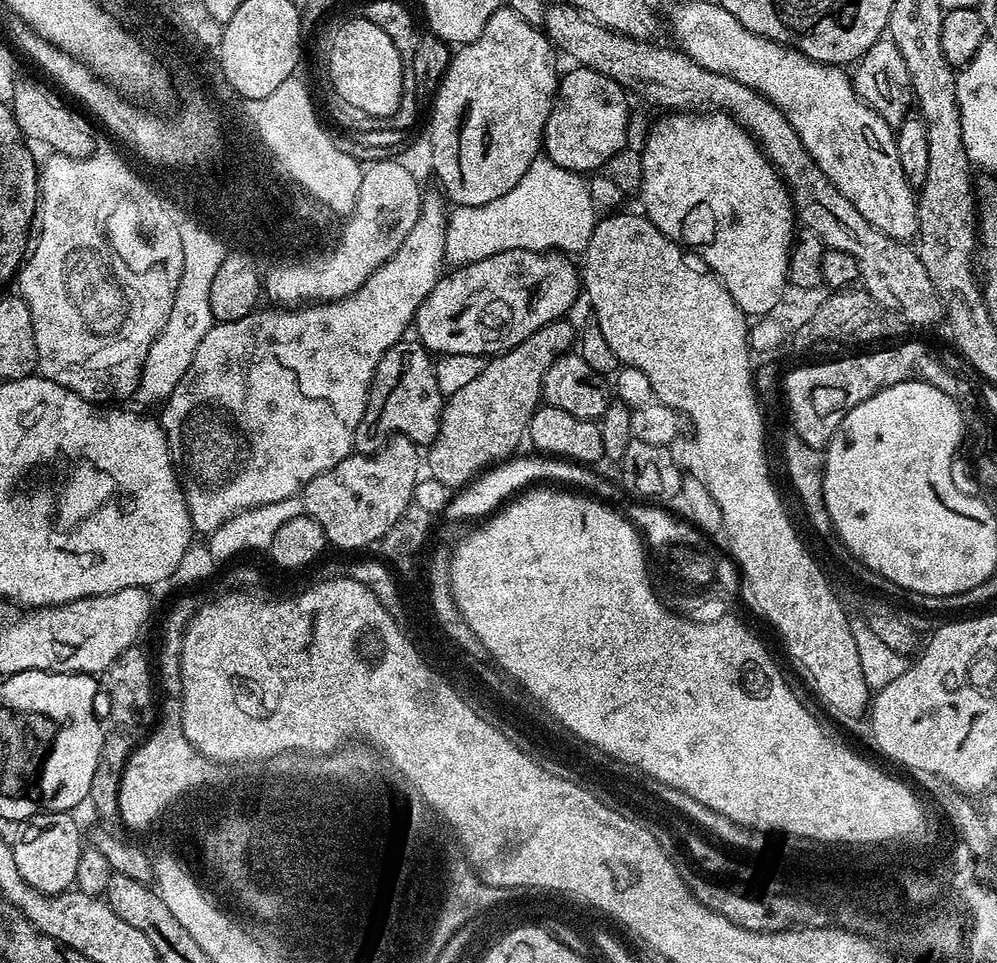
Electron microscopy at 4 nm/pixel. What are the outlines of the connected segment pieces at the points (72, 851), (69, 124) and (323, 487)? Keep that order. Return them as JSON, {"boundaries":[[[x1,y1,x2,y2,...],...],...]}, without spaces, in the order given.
{"boundaries":[[[43,812,37,816,31,816,23,821,20,837,11,841,12,853,14,854,14,866,18,866,18,874,34,890,44,892,47,896,56,895,59,892,67,892,76,883,78,872,78,860,82,851,80,844,80,828,76,825,75,815,72,812]],[[17,70,10,77,12,84,12,99,8,101,9,108,21,132,29,141,35,142,39,136,48,136,57,153,69,155,70,158,84,159,97,151,98,144,92,137,89,122,67,104,46,85,32,79,23,78]],[[393,435,378,451,347,456,338,466,315,476,302,493,304,511,322,526,333,549,373,547,404,517,421,472,422,452,418,445,410,438]]]}

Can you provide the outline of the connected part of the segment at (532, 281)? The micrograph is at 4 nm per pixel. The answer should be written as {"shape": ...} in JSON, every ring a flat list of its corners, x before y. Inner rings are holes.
{"shape":[[502,250,490,258,482,258,473,264,453,267,430,290,416,312,414,332,421,344,432,354,474,354,481,358,489,354,509,352,530,334,542,326,567,317,572,303,582,292,582,272,571,255,557,252,535,252,534,250]]}

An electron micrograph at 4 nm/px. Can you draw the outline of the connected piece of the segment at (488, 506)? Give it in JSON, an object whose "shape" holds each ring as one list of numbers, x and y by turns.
{"shape":[[513,454,507,460,501,460,491,468,484,469,476,479,459,489,447,506,446,516,452,520,479,521,491,516,505,502,533,486,555,486,605,502,616,502,616,499,622,496,621,489,615,483,612,485,602,473,596,472,600,470,595,467,580,464,576,460,567,460,564,456,520,455]]}

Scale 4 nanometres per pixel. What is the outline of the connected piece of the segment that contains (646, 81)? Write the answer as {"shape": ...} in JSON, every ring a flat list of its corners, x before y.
{"shape":[[571,2,552,4,544,16,543,31,557,49,560,48,579,67,592,68,596,72,614,78,629,93,637,92,645,96,652,104,664,108,660,110,723,110,735,118,747,132,756,137,769,162,775,166,776,171,784,177,796,209,799,223,814,234,824,245,834,250,846,247,844,240,865,240,872,244,877,240,884,243,884,252,877,256,857,255,858,270,862,288,868,292,882,306,888,308,896,315,900,315,908,326,914,324,932,324,936,319,941,319,942,305,940,296,934,290,934,282,930,282,930,274,926,274,926,266,922,266,920,253,911,243,895,240,889,236,884,237,878,226,870,226,858,210,822,174,818,162,810,158,806,146,802,146,802,138,790,126,784,116,784,111,774,102,770,102,762,94,758,94,750,86,742,86,729,76,714,74,698,62,694,62,683,52,672,48,659,48,648,40,638,40,624,36,604,27,597,20,580,12]]}

